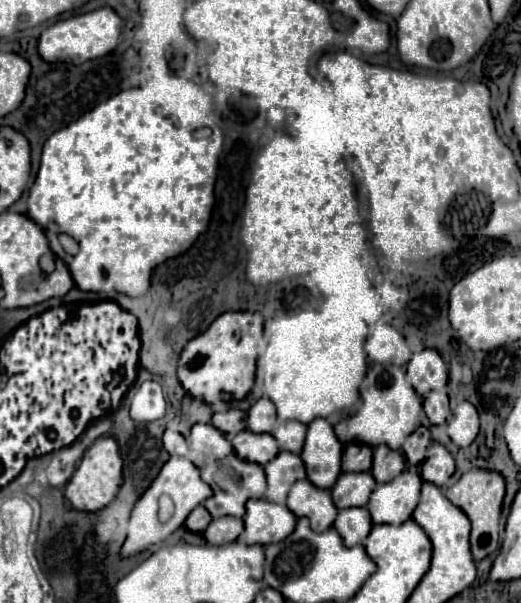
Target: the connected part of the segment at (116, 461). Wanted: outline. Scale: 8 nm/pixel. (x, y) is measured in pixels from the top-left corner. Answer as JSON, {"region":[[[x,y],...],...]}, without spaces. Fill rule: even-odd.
{"region":[[[107,435],[107,437],[97,439],[85,451],[75,475],[69,479],[69,483],[65,487],[67,501],[75,509],[81,509],[81,511],[99,511],[99,509],[107,507],[113,501],[113,497],[115,497],[115,493],[117,493],[117,489],[121,485],[121,479],[123,479],[121,471],[123,471],[123,461],[121,461],[115,437]]]}

